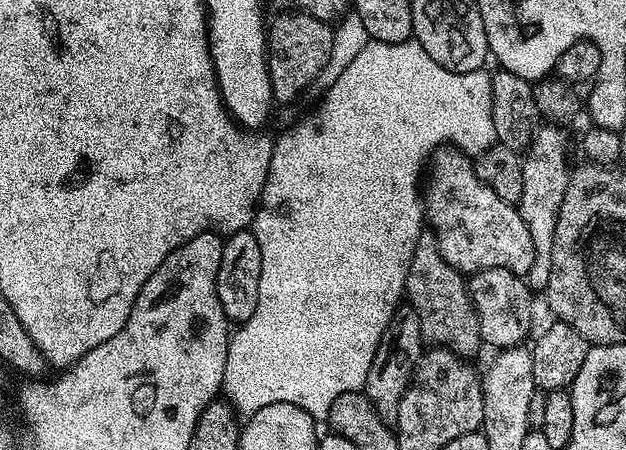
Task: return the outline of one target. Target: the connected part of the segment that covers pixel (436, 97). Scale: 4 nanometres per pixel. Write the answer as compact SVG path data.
M414 39L410 41L402 41L401 43L385 43L384 41L371 41L365 49L361 51L357 59L350 63L349 67L345 68L341 77L337 79L332 86L322 94L323 102L319 105L319 113L315 113L312 117L304 119L300 125L295 125L292 129L287 129L279 138L273 141L273 159L269 159L269 175L265 179L265 187L263 188L263 196L261 204L255 210L255 219L253 222L253 232L257 239L257 247L261 247L261 283L257 287L257 311L253 311L253 315L249 315L247 321L242 322L238 326L239 329L230 334L227 343L227 354L225 355L225 371L223 372L223 388L222 396L229 402L232 410L236 414L250 415L273 403L291 403L299 408L303 408L309 416L314 419L326 418L329 407L333 403L333 399L337 399L337 395L345 395L346 393L358 393L366 386L367 376L369 375L369 367L373 363L373 355L377 351L377 343L381 343L381 335L385 335L385 327L389 327L389 319L393 319L395 310L399 308L405 297L407 287L407 276L409 275L409 263L413 259L413 251L419 246L419 242L425 232L425 214L423 211L423 199L421 196L421 178L424 176L425 170L428 168L429 162L436 149L440 147L451 146L460 149L462 153L468 155L478 155L487 150L490 145L496 144L495 128L493 127L493 99L491 98L491 73L486 68L478 69L477 71L469 71L468 73L458 73L457 71L449 71L445 67L441 67L429 55L429 51L425 51L425 47L421 47L421 43Z

